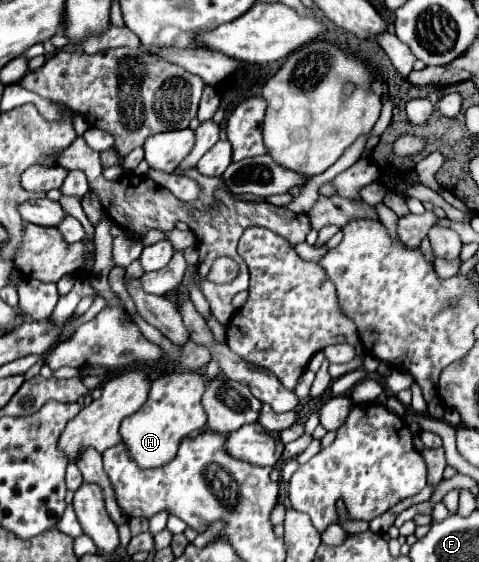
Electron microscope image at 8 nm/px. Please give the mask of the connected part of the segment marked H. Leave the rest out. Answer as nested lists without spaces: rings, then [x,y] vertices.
[[[171,372],[171,374],[165,374],[157,380],[151,382],[151,388],[149,388],[149,398],[147,402],[131,416],[127,416],[123,422],[121,422],[121,438],[123,438],[123,444],[127,446],[127,454],[131,456],[131,460],[141,468],[141,470],[149,470],[149,468],[161,468],[161,464],[169,464],[175,456],[177,456],[177,450],[179,450],[179,442],[189,436],[193,430],[201,430],[205,428],[205,410],[201,406],[201,396],[205,392],[205,384],[207,380],[199,374],[199,372]]]

